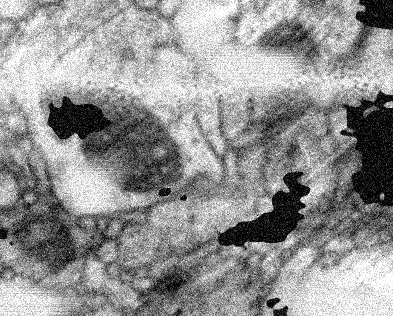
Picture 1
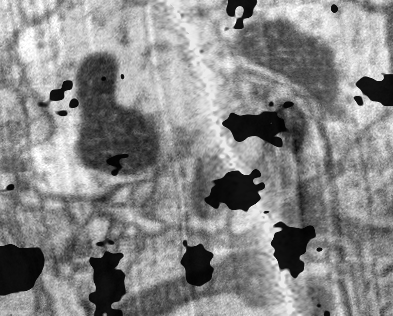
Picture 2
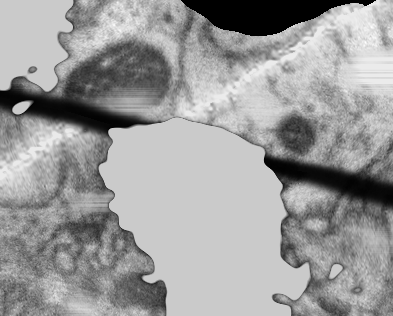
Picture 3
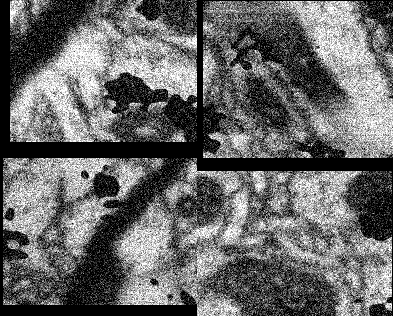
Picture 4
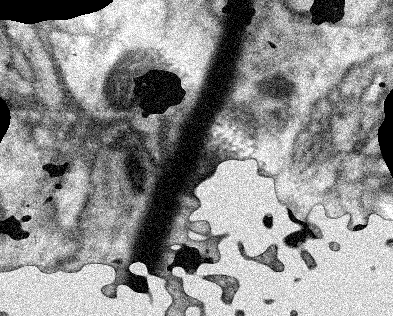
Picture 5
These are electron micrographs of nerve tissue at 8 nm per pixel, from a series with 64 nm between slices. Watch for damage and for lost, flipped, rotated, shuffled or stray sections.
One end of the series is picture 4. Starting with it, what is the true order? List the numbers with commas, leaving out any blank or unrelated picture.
4, 2, 3, 5, 1

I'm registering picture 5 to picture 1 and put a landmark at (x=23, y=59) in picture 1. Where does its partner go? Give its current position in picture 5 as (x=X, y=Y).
(x=338, y=56)

